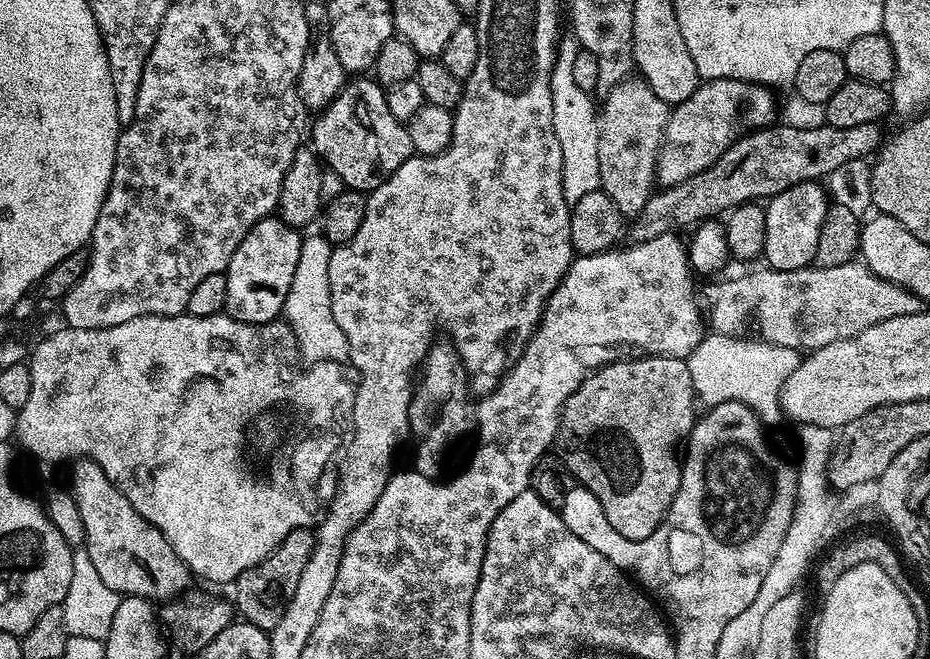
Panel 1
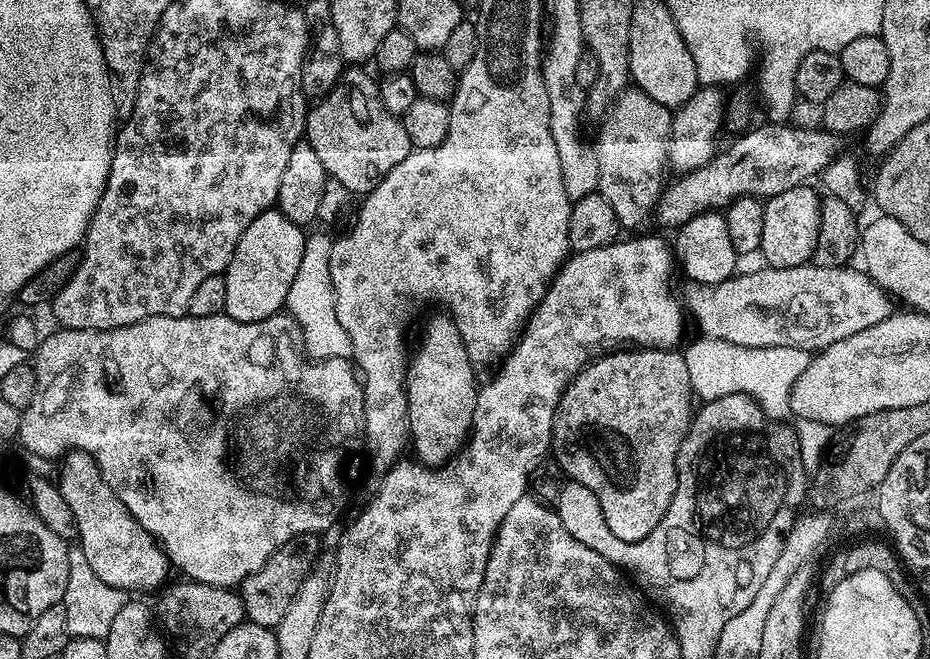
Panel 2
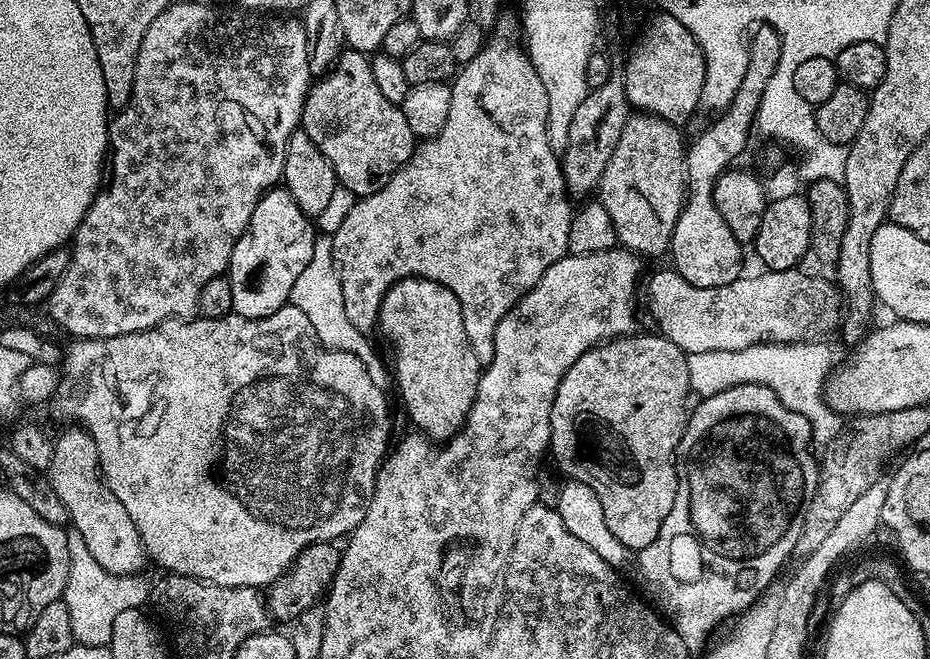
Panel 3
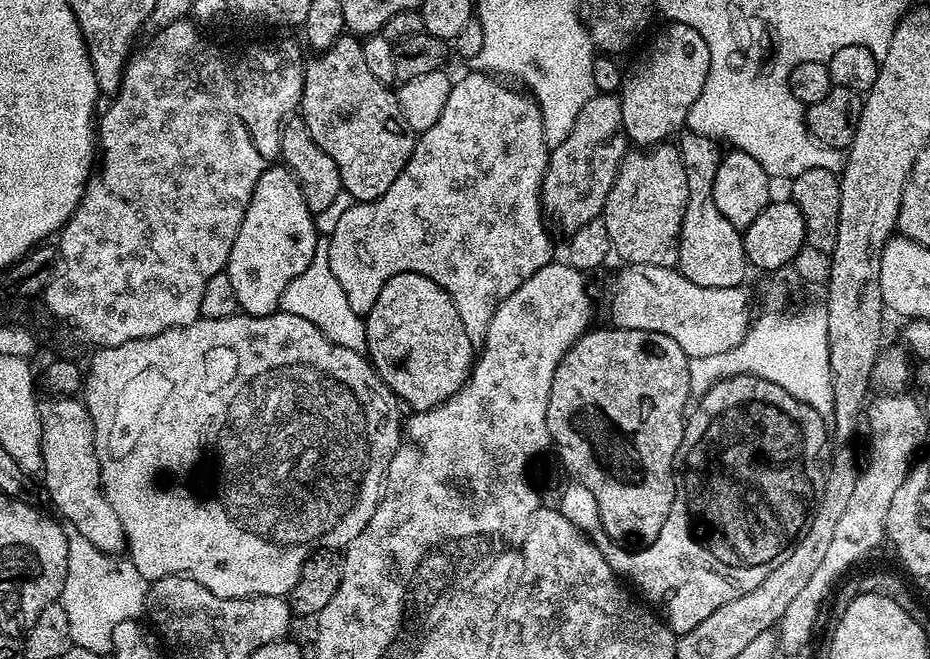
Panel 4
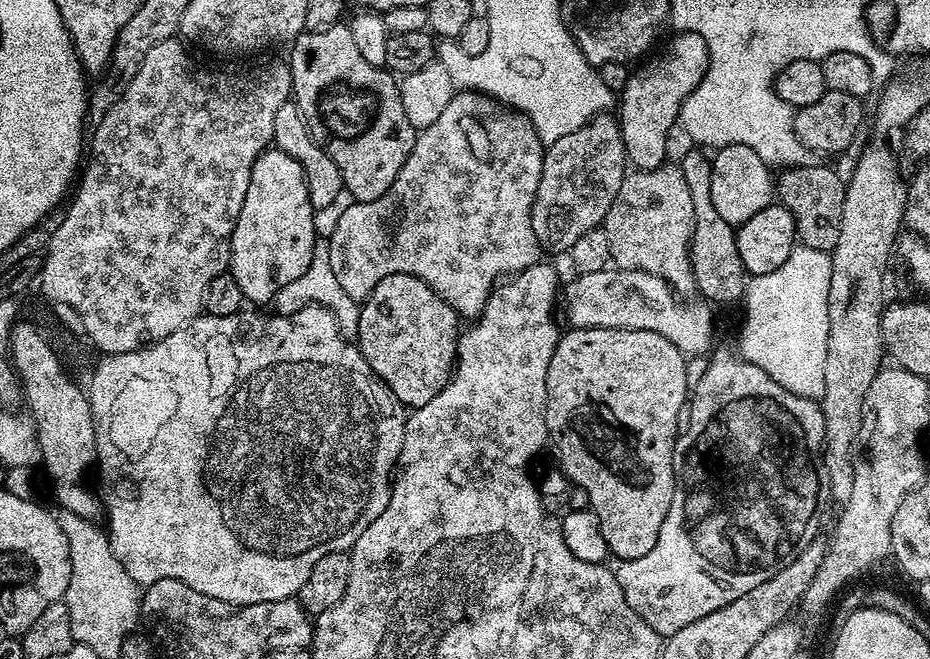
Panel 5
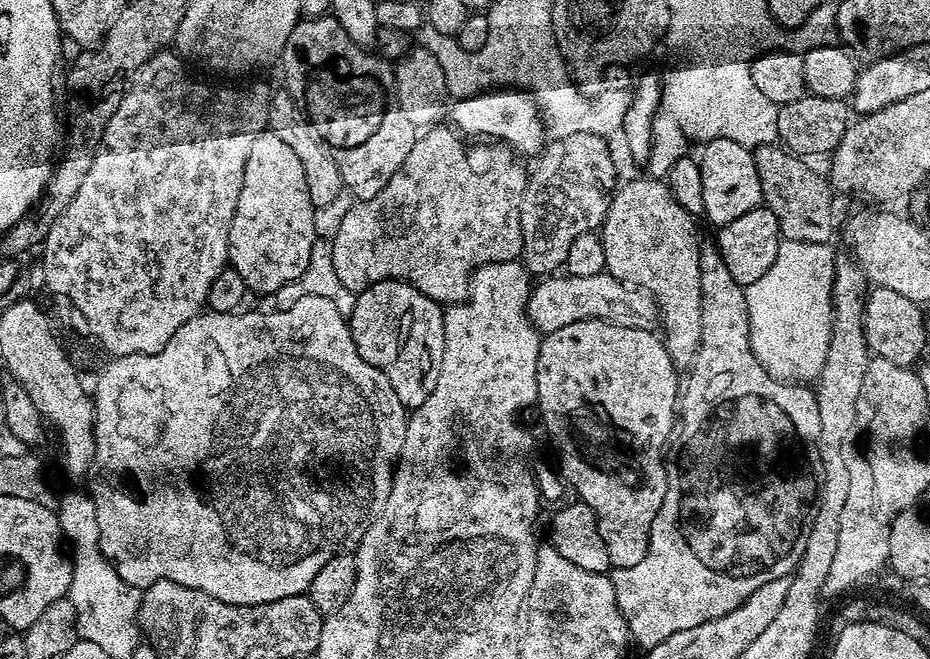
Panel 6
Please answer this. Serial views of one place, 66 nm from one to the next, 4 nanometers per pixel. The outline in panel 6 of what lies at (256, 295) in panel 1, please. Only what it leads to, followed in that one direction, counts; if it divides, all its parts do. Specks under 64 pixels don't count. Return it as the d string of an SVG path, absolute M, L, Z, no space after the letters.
M265 131L257 136L254 146L250 146L250 158L246 158L244 177L242 178L242 194L238 194L238 210L234 210L234 222L230 226L230 238L228 239L230 267L238 270L238 274L242 274L242 282L246 282L249 293L268 292L268 294L274 294L282 286L302 278L306 266L310 266L310 250L318 239L314 230L314 214L315 208L310 202L310 194L306 191L306 174L302 174L302 162L298 162L298 154L294 154L294 150L290 150L290 146L286 146L286 142L282 142L282 138L278 138L270 131Z

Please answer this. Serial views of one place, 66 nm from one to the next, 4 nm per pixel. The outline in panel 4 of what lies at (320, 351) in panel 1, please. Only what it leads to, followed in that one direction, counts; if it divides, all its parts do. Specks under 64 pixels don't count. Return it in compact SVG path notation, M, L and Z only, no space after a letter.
M317 243L314 258L310 258L310 266L306 266L306 270L302 270L302 274L298 274L290 286L286 286L286 294L282 294L280 299L279 311L306 318L306 322L314 322L314 326L326 334L331 344L346 346L346 350L361 354L367 353L364 317L353 310L342 286L338 286L338 278L334 278L334 270L330 270L327 243Z

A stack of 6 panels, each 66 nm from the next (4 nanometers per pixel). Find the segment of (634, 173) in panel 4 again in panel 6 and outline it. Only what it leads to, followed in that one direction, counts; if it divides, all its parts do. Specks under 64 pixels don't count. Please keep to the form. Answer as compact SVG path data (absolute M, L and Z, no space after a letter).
M649 179L632 180L617 187L599 237L606 250L608 275L655 298L664 328L662 339L677 369L684 370L695 361L700 351L704 329L700 277L702 245L696 233L698 220L679 204L663 179Z

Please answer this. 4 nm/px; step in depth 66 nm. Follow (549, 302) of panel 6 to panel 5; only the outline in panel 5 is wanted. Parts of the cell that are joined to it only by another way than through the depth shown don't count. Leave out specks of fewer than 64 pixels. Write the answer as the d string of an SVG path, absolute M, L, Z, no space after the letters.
M609 266L594 270L594 274L576 274L573 280L562 288L562 312L568 315L568 324L573 328L617 328L618 330L650 330L662 334L685 357L703 357L716 336L716 320L712 317L713 305L708 302L700 304L683 304L681 297L673 292L672 287L662 278L642 271L626 270Z

